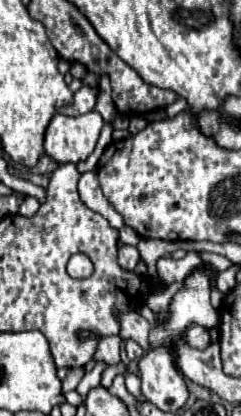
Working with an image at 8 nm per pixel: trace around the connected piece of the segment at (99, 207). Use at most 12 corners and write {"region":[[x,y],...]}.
{"region":[[95,171],[81,175],[81,201],[113,229],[121,215],[105,199]]}

